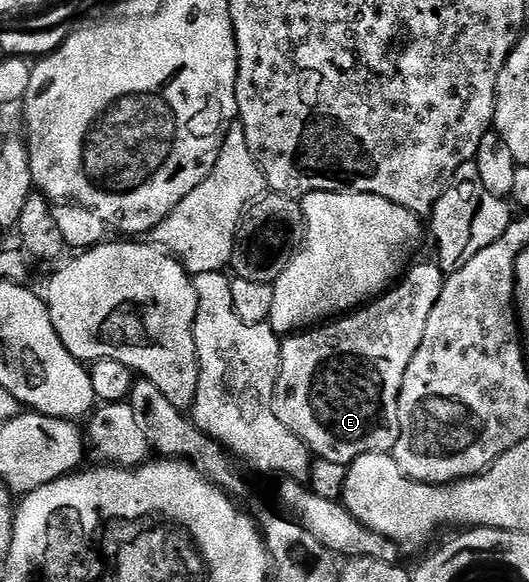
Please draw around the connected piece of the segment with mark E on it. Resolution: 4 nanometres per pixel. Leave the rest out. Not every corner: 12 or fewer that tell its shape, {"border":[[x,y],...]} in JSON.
{"border":[[445,274],[282,338],[273,411],[312,454],[391,453]]}

